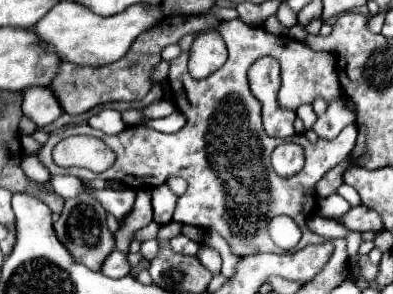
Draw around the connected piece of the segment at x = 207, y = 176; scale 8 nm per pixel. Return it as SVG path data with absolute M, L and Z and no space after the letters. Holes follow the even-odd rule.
M227 20L221 24L221 36L227 44L229 50L229 58L227 64L223 64L217 72L213 72L207 78L195 80L189 76L187 70L187 60L189 60L189 46L191 46L191 36L185 36L179 42L181 54L169 62L169 86L171 92L177 102L177 108L187 116L187 124L175 132L175 134L163 134L163 132L155 132L149 130L145 126L129 126L123 132L115 134L115 136L105 136L101 130L91 128L89 124L85 126L69 126L63 128L59 132L53 132L49 136L49 140L45 142L45 146L39 152L39 160L41 164L51 172L51 174L71 174L77 178L101 178L101 180L115 180L115 182L123 182L129 188L153 188L159 184L165 184L167 178L171 176L181 176L185 178L187 192L177 200L177 212L173 216L175 222L179 224L191 224L191 226L199 226L199 228L215 228L231 246L235 256L249 256L249 254L259 254L259 252L281 252L281 248L277 248L267 232L267 224L273 216L277 214L287 214L291 216L297 226L301 228L303 236L297 244L297 248L305 248L309 244L323 244L327 242L323 236L313 234L307 228L307 216L311 212L315 212L315 182L323 176L323 172L331 170L333 166L339 166L341 162L345 162L351 154L351 150L355 148L355 140L357 140L357 126L351 124L345 130L341 130L341 134L333 140L317 140L317 144L311 144L305 136L295 134L287 140L279 140L279 138L271 138L267 136L267 132L263 130L261 124L261 102L251 94L249 90L249 83L247 79L247 72L256 58L261 56L271 56L277 58L277 62L281 64L281 88L279 90L279 104L287 109L296 110L302 104L312 104L318 97L323 98L326 102L330 102L335 98L341 96L341 86L339 86L339 76L335 74L335 56L333 52L317 52L311 50L307 44L291 38L291 36L275 36L271 32L267 32L261 26L247 26L241 20ZM67 134L89 134L89 136L97 136L101 138L109 148L113 148L113 152L117 154L117 162L101 172L95 174L87 168L57 168L51 160L51 150L55 148L55 144L63 138L67 138ZM281 142L297 142L303 146L305 150L305 166L299 174L291 176L291 178L281 178L275 174L275 170L271 168L271 152L275 146L279 146Z

